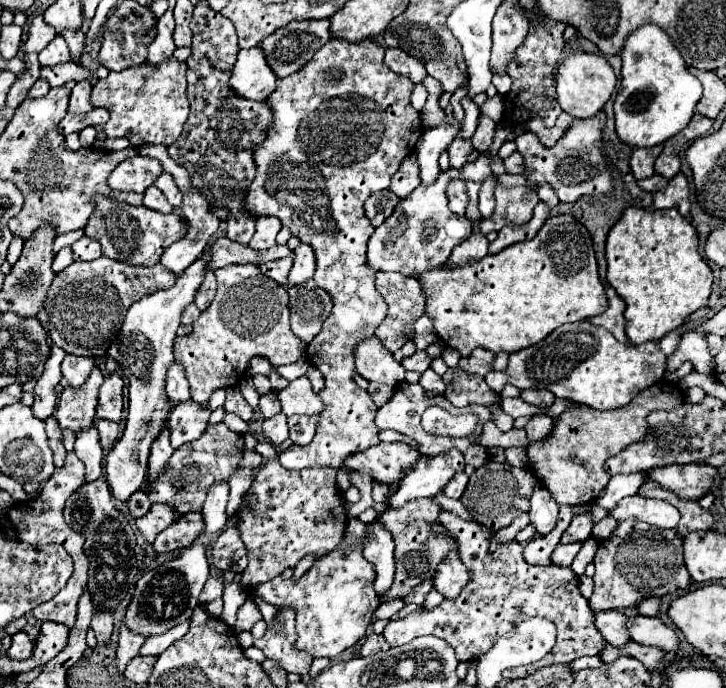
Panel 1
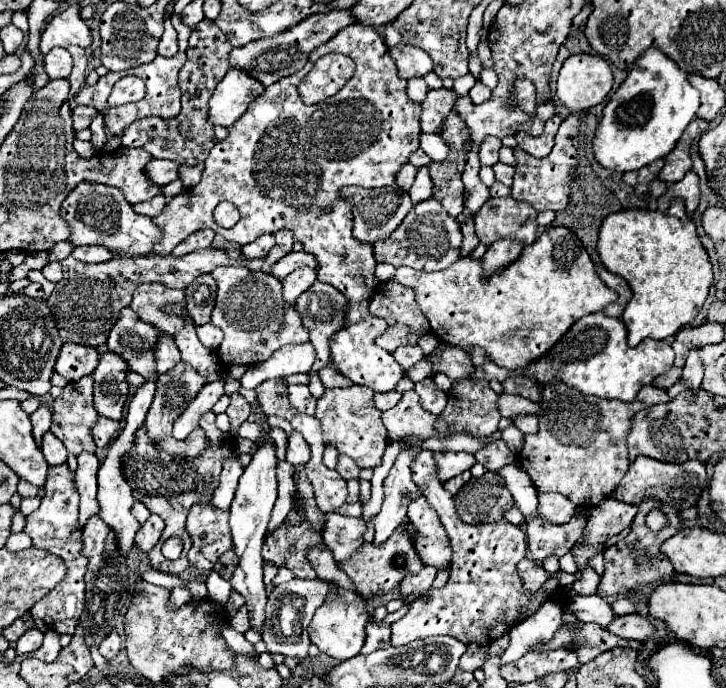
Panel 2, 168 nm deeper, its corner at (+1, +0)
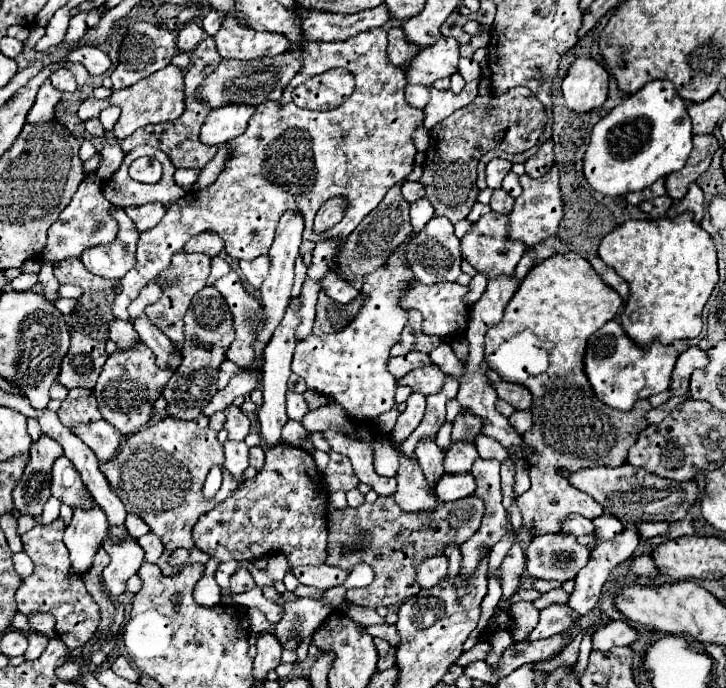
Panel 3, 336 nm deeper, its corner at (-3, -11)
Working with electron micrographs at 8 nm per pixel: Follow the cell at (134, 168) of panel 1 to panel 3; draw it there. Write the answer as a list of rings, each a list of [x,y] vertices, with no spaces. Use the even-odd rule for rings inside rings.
[[[177,170],[177,172],[175,172],[177,184],[181,184],[181,186],[185,186],[185,188],[189,188],[189,190],[193,188],[197,176],[199,176],[197,170]]]

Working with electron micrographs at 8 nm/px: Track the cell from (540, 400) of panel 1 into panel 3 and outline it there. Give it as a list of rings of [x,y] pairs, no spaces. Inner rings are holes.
[[[493,382],[493,388],[497,396],[505,402],[509,402],[515,410],[527,410],[531,406],[531,394],[525,386],[521,384],[511,384],[511,382]]]

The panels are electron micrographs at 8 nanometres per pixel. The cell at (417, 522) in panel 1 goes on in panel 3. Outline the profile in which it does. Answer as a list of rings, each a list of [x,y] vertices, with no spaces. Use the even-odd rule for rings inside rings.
[[[297,566],[293,568],[295,578],[299,580],[299,584],[307,584],[307,586],[315,586],[319,590],[329,590],[333,586],[339,586],[345,582],[347,572],[335,566]]]

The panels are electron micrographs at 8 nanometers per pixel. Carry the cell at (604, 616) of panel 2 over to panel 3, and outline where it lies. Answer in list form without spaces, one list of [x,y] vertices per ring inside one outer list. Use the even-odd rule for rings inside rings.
[[[551,604],[543,610],[539,610],[539,624],[535,630],[529,634],[527,640],[539,640],[539,638],[549,638],[553,634],[567,634],[575,628],[575,624],[581,620],[577,614],[573,614],[571,608],[565,604]]]

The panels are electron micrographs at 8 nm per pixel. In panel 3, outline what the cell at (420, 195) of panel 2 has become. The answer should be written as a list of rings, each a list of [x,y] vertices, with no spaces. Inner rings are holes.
[[[421,198],[409,204],[411,216],[411,234],[399,244],[385,262],[385,272],[371,272],[363,278],[363,296],[365,304],[349,326],[341,332],[307,336],[297,340],[291,371],[307,382],[307,388],[333,398],[341,404],[355,420],[373,422],[379,414],[389,412],[395,406],[395,378],[387,372],[389,350],[399,342],[401,330],[407,324],[407,310],[399,306],[403,294],[417,282],[409,262],[405,260],[405,248],[413,234],[421,232],[425,224],[435,216],[433,206],[427,198]]]

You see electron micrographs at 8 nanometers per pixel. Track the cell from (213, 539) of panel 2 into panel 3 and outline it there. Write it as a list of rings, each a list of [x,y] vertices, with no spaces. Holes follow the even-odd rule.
[[[279,442],[273,448],[265,448],[265,464],[257,476],[243,482],[225,502],[203,514],[195,524],[195,532],[201,532],[201,550],[219,562],[255,560],[283,552],[289,566],[321,566],[327,560],[327,500],[329,490],[313,456],[303,448]]]

